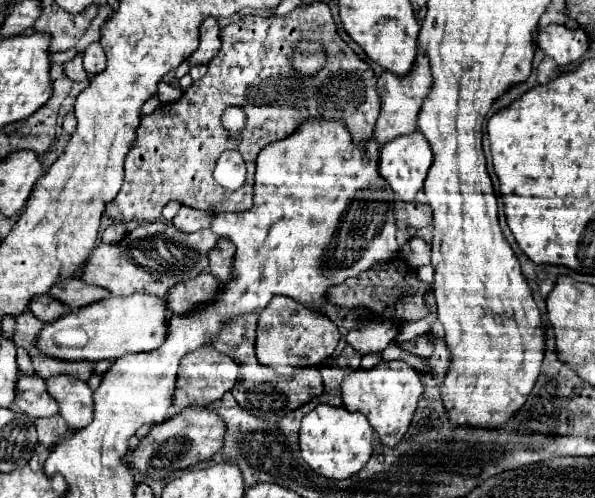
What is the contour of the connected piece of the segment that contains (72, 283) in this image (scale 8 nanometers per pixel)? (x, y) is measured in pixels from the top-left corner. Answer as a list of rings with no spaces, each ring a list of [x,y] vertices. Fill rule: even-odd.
[[[72,277],[64,281],[64,287],[54,285],[50,289],[50,295],[58,301],[62,301],[64,305],[68,305],[70,309],[78,309],[78,307],[86,307],[88,303],[96,303],[104,297],[108,297],[106,289],[94,287],[94,285],[86,285],[82,279]]]

